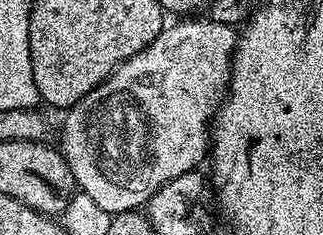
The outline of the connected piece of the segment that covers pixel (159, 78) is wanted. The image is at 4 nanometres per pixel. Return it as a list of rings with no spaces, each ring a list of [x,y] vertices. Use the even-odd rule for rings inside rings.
[[[183,18],[180,20],[183,21],[173,25],[172,28],[171,25],[164,26],[161,34],[157,34],[157,38],[153,38],[153,42],[149,42],[149,46],[145,46],[145,50],[133,54],[133,58],[116,66],[109,74],[109,78],[105,78],[105,82],[101,82],[96,88],[89,90],[89,94],[85,94],[85,98],[81,98],[73,107],[62,113],[63,129],[59,132],[57,148],[62,152],[63,160],[73,174],[75,187],[80,193],[88,195],[101,210],[110,214],[142,209],[146,205],[147,199],[157,190],[161,190],[161,186],[165,186],[165,182],[173,182],[173,178],[181,178],[181,174],[196,171],[200,167],[199,163],[202,160],[204,163],[205,157],[208,155],[209,129],[216,112],[219,111],[219,105],[224,99],[225,89],[231,82],[231,58],[235,55],[237,47],[237,32],[230,24],[213,22],[206,18]]]

